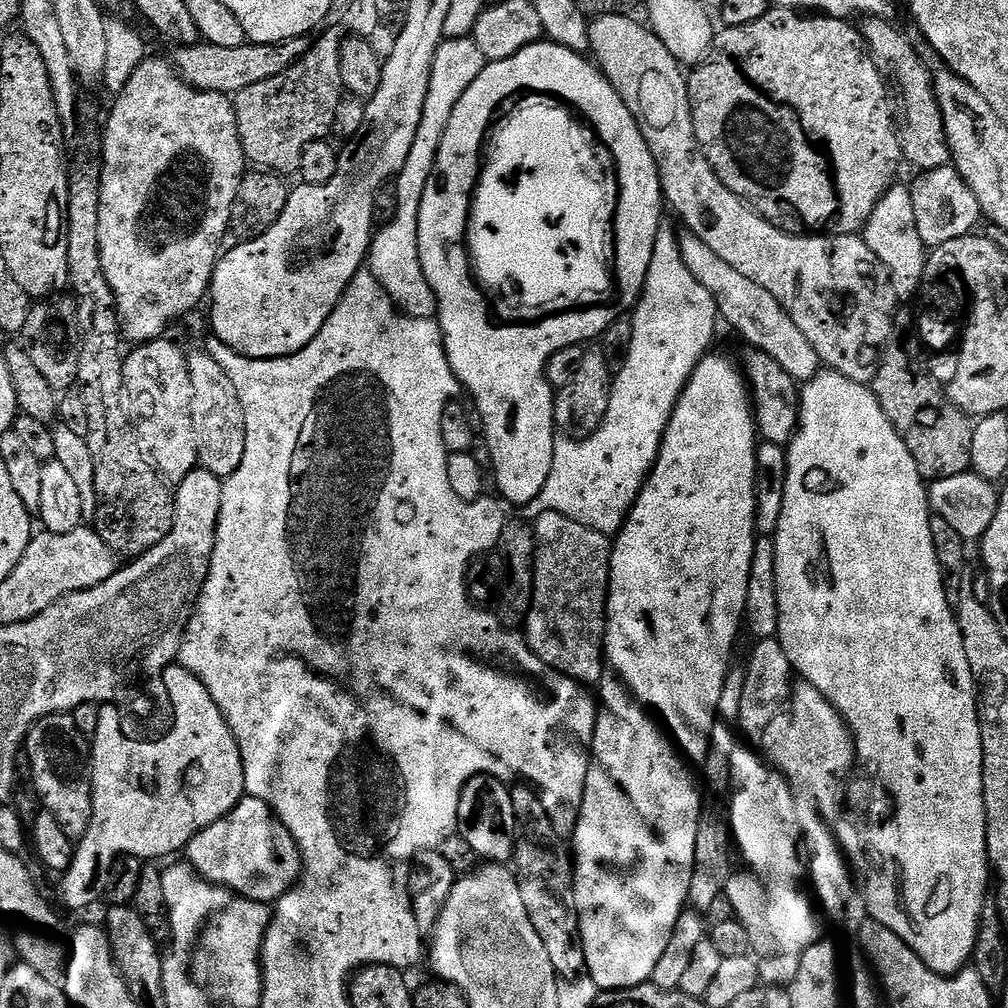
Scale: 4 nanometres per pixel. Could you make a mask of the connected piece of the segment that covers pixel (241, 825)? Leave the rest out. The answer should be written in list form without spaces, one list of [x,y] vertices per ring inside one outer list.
[[[245,795],[232,812],[206,826],[188,843],[186,860],[200,879],[269,906],[275,905],[302,879],[300,851],[294,838],[284,823],[273,816],[266,802],[250,795]]]

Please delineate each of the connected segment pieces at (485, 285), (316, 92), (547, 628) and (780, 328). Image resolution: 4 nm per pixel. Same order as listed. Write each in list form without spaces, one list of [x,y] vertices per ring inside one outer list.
[[[551,42],[531,44],[510,58],[485,63],[482,74],[478,74],[478,78],[470,82],[466,94],[458,98],[446,134],[442,134],[442,146],[438,146],[436,170],[426,182],[426,194],[422,194],[418,210],[418,254],[426,282],[430,282],[436,295],[436,310],[448,361],[461,389],[478,406],[484,432],[482,440],[488,445],[492,459],[490,476],[496,479],[496,488],[505,501],[508,499],[521,506],[531,504],[542,486],[546,486],[550,466],[554,466],[554,446],[558,439],[556,392],[546,375],[548,359],[566,346],[583,345],[584,340],[595,341],[620,315],[635,309],[640,293],[644,291],[654,242],[662,223],[660,211],[665,208],[658,166],[654,154],[650,154],[650,146],[646,146],[646,138],[642,138],[638,130],[638,122],[634,122],[630,110],[626,110],[622,98],[618,98],[603,72],[581,53]]]
[[[327,28],[315,37],[317,40],[311,41],[307,54],[294,62],[294,66],[235,93],[238,134],[249,165],[277,174],[288,174],[291,168],[293,171],[299,165],[302,150],[306,150],[310,142],[323,140],[332,132],[338,102],[346,95],[342,86],[340,57],[346,33],[340,28]]]
[[[542,512],[534,520],[536,534],[536,565],[534,566],[534,586],[532,587],[532,605],[528,611],[528,619],[522,625],[522,635],[528,641],[529,653],[537,656],[548,668],[553,668],[553,673],[569,680],[577,680],[579,684],[593,686],[606,672],[606,657],[604,655],[604,635],[608,625],[608,583],[610,582],[610,558],[612,557],[612,540],[594,530],[590,526],[582,526],[582,522],[574,522],[557,512]]]
[[[685,231],[680,236],[680,249],[682,262],[686,262],[686,270],[690,270],[690,274],[694,274],[694,278],[698,278],[702,286],[706,286],[706,290],[710,290],[716,303],[716,311],[722,317],[723,323],[725,320],[745,340],[743,342],[745,345],[770,354],[770,358],[774,358],[774,362],[778,362],[782,370],[786,370],[786,374],[790,374],[797,382],[807,382],[821,371],[820,355],[814,350],[814,346],[810,346],[810,342],[806,342],[806,334],[802,334],[802,330],[794,326],[790,314],[786,314],[786,310],[778,302],[778,298],[770,294],[770,290],[762,290],[758,282],[750,282],[750,278],[746,278],[746,274],[738,274],[734,266],[726,266],[726,262],[722,262],[722,258],[718,258],[718,254],[714,254],[714,250],[710,250],[710,246],[706,246],[706,242],[702,242],[693,232]]]

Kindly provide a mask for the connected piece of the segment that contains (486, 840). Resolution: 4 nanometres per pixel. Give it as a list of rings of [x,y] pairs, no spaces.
[[[476,776],[462,790],[458,802],[458,822],[456,823],[459,839],[468,843],[472,852],[481,856],[481,861],[491,862],[501,866],[507,865],[513,859],[518,843],[518,825],[516,823],[516,811],[509,785],[503,780],[495,780],[493,776]]]

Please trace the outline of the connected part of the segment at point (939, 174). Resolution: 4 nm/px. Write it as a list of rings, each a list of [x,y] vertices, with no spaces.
[[[949,166],[946,168],[935,168],[929,172],[920,172],[916,181],[911,181],[910,191],[914,198],[914,222],[918,226],[918,235],[921,236],[925,249],[931,250],[942,246],[942,242],[954,242],[954,238],[962,238],[973,231],[976,223],[981,223],[982,213],[978,206],[978,198],[970,190],[960,177],[958,170]]]

